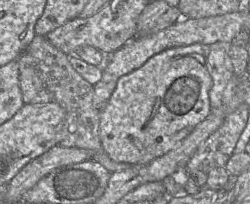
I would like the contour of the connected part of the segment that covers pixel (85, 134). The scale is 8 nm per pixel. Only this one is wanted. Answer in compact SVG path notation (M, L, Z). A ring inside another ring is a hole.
M36 35L27 49L18 58L19 81L24 104L58 103L66 111L64 125L60 132L59 145L63 147L75 147L90 150L94 153L92 160L103 165L109 172L114 173L130 168L128 163L113 162L102 150L99 137L99 114L93 104L94 86L86 81L70 64L67 54L53 46L46 36Z

